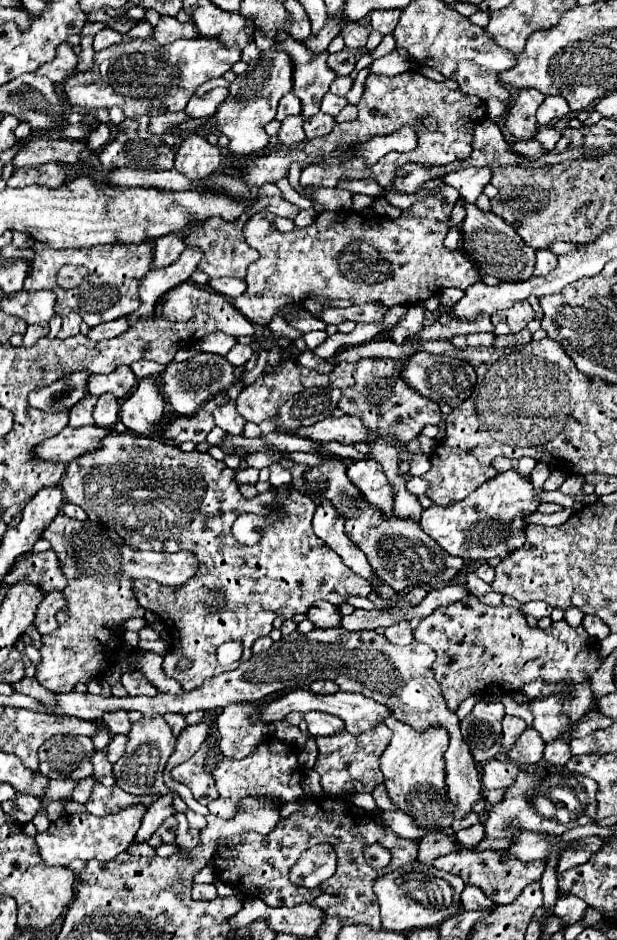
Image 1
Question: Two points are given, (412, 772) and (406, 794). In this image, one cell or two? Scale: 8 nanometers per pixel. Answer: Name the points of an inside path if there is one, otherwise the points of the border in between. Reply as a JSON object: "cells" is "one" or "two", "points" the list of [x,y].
{"cells":"one","points":[[405,782]]}

